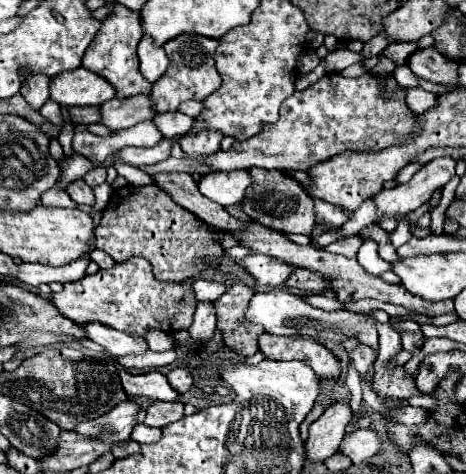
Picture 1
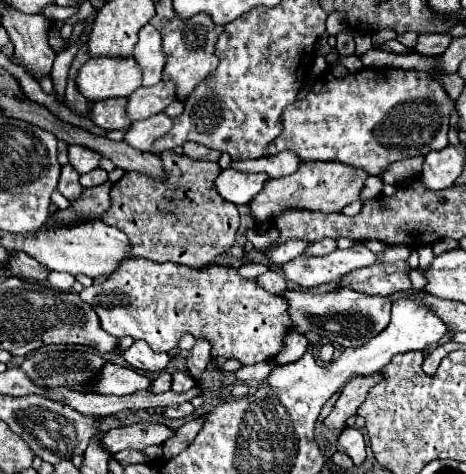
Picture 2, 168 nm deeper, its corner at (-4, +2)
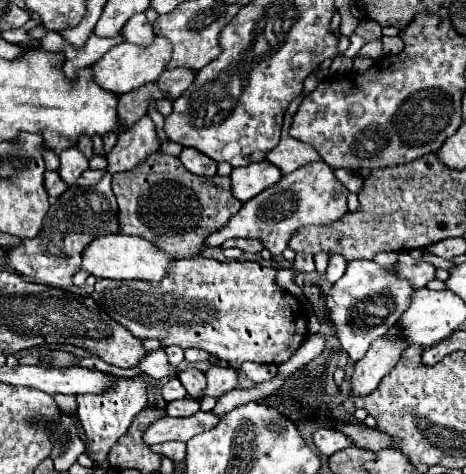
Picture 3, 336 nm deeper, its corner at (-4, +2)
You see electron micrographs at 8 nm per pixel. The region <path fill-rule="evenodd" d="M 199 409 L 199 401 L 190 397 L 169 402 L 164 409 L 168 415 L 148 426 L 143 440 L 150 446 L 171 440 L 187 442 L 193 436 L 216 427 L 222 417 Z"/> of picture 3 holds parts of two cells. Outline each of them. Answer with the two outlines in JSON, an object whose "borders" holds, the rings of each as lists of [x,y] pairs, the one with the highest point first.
{"borders":[[[[190,397],[169,402],[165,407],[165,411],[170,417],[186,418],[193,416],[200,409],[199,401]]],[[[198,410],[193,416],[186,418],[167,415],[148,426],[145,435],[143,435],[143,440],[150,446],[170,442],[171,440],[187,442],[192,440],[193,436],[216,427],[221,418],[218,413],[203,412],[203,410]]]]}

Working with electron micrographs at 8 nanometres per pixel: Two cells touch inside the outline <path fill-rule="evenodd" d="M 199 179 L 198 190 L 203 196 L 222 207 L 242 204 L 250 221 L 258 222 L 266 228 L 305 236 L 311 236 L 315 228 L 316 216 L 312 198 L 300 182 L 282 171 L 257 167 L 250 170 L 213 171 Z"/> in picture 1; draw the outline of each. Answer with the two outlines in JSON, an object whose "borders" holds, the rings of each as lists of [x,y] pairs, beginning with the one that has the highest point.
{"borders":[[[[256,167],[248,171],[253,182],[241,204],[250,221],[275,231],[311,236],[316,224],[315,206],[301,183],[279,170]]],[[[248,170],[213,171],[199,179],[201,194],[222,207],[241,204],[253,182]]]]}

